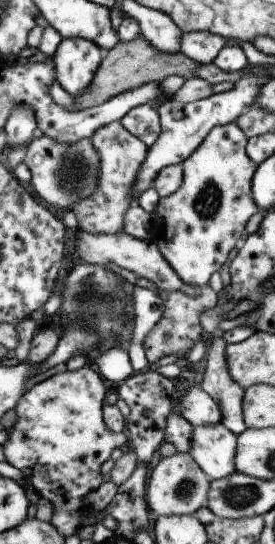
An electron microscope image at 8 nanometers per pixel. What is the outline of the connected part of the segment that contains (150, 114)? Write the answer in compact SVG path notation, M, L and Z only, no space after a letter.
M148 103L128 111L121 122L134 137L140 139L148 147L158 139L162 129L158 110Z

